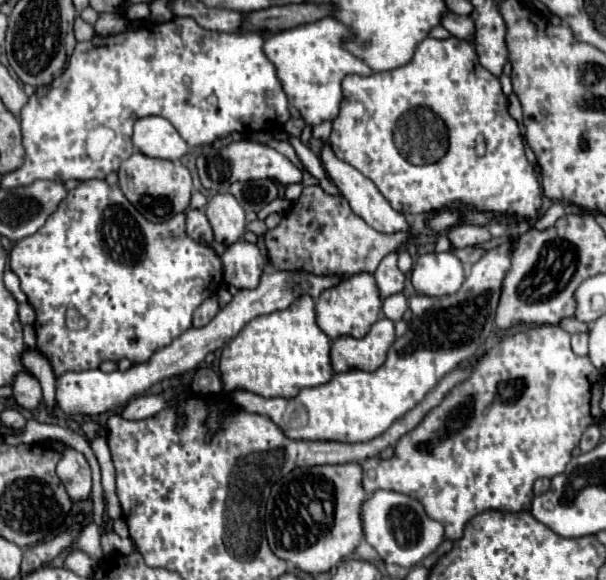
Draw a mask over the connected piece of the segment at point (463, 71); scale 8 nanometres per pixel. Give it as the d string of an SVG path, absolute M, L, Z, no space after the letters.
M449 36L445 40L425 38L415 48L415 54L413 54L411 62L407 62L405 66L389 70L389 72L377 72L377 74L371 74L371 76L349 74L349 76L345 76L341 88L343 88L341 112L333 120L333 132L331 132L329 144L331 144L333 152L343 162L355 166L361 174L365 174L379 188L379 192L385 196L385 200L397 212L403 212L403 214L421 214L421 212L433 212L433 210L453 210L455 206L467 206L467 208L485 210L485 212L511 214L511 216L517 216L517 218L523 218L523 220L535 220L535 218L541 216L541 206L543 206L543 200L541 200L543 198L541 182L535 176L533 166L525 158L525 150L523 150L523 142L521 142L521 134L519 134L517 122L507 112L507 98L501 92L499 80L491 72L483 70L483 66L479 66L475 46L469 40L461 40L461 38L455 38L455 36Z

